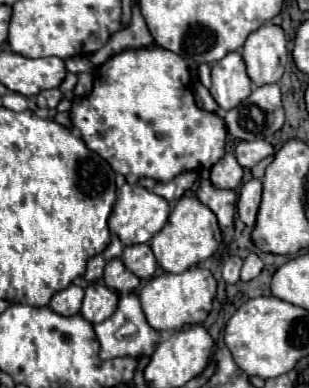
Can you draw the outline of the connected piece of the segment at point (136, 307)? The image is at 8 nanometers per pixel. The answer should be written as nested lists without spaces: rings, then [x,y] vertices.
[[[128,294],[120,298],[118,310],[98,326],[94,324],[94,332],[100,342],[100,358],[112,360],[116,356],[142,356],[142,354],[152,354],[152,350],[158,344],[158,332],[152,330],[144,318],[144,312],[140,308],[138,296]]]

